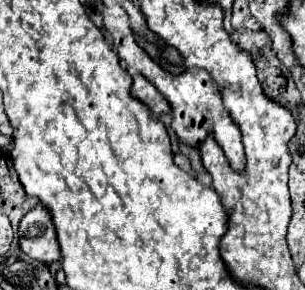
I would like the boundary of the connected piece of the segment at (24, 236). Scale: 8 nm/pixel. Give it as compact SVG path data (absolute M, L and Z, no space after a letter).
M36 203L24 219L20 221L20 249L32 259L38 259L46 265L60 261L60 245L54 233L54 223L50 221L50 211Z

